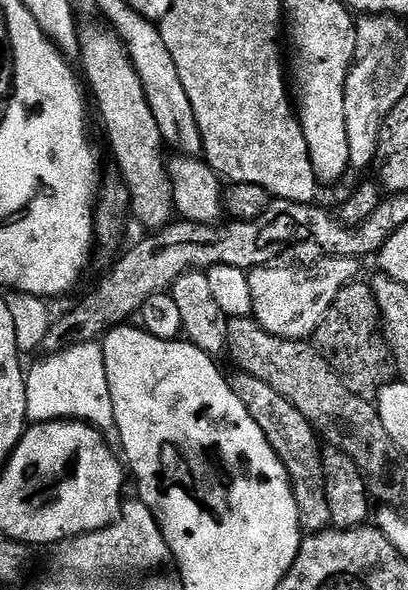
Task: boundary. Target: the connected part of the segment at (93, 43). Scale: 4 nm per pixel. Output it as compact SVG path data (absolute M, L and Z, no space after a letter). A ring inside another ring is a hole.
M96 22L83 23L78 29L80 61L86 70L89 95L93 103L98 103L98 116L106 127L118 174L130 194L129 215L133 219L135 216L146 230L161 230L176 216L166 143L122 37L106 22L92 23Z

